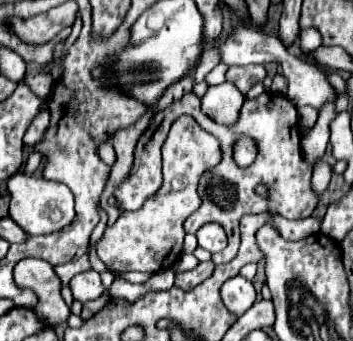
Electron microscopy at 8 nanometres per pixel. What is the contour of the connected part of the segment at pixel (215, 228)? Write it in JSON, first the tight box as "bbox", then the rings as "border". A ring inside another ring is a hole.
{"bbox":[197,224,227,254],"border":[[[205,224],[205,226],[201,226],[197,230],[197,240],[199,240],[199,246],[209,250],[211,254],[213,252],[221,252],[227,246],[225,230],[219,224]]]}

